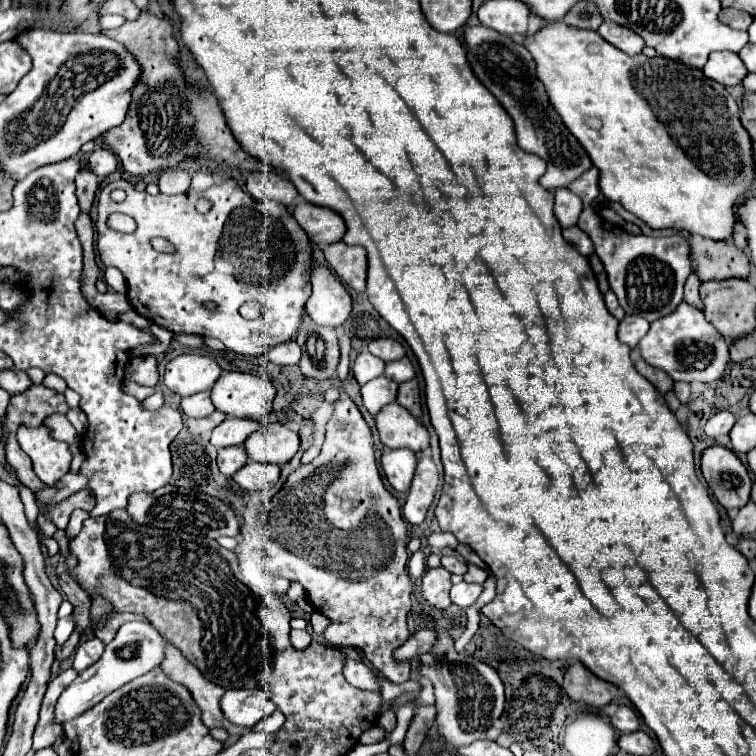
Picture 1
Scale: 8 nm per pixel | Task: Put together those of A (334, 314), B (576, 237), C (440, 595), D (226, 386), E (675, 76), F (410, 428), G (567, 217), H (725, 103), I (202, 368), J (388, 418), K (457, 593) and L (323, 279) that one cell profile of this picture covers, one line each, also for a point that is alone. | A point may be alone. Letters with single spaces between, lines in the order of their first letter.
A L
B
C
D
E H
F J
G
I
K

